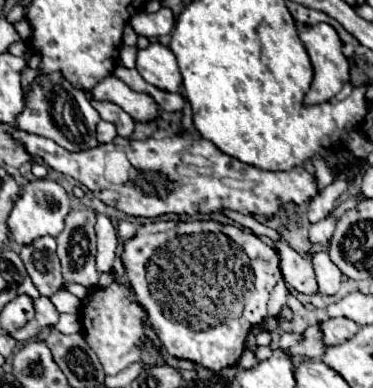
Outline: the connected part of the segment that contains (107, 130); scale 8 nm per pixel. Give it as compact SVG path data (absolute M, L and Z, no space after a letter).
M101 120L101 122L97 124L97 140L99 140L99 142L103 142L103 144L113 142L115 136L117 136L117 132L115 132L115 126L113 126L111 122Z

